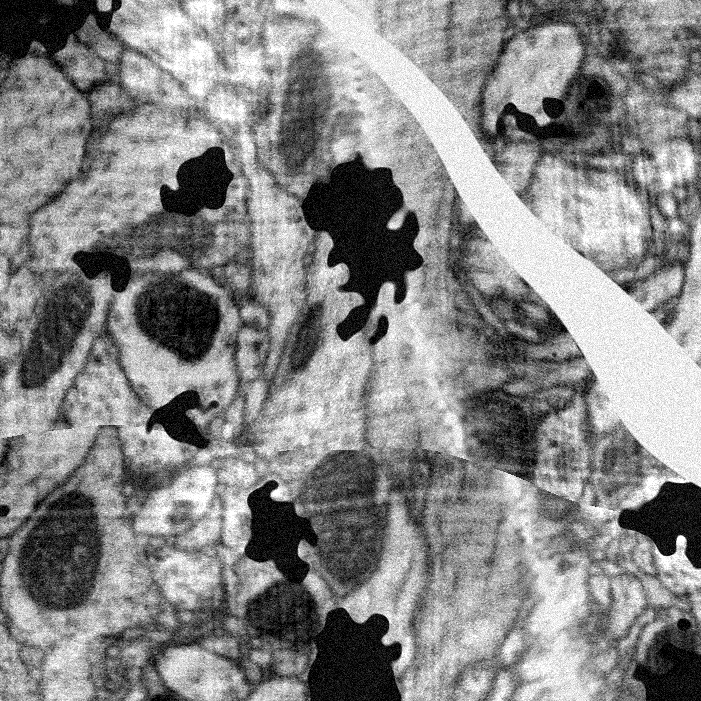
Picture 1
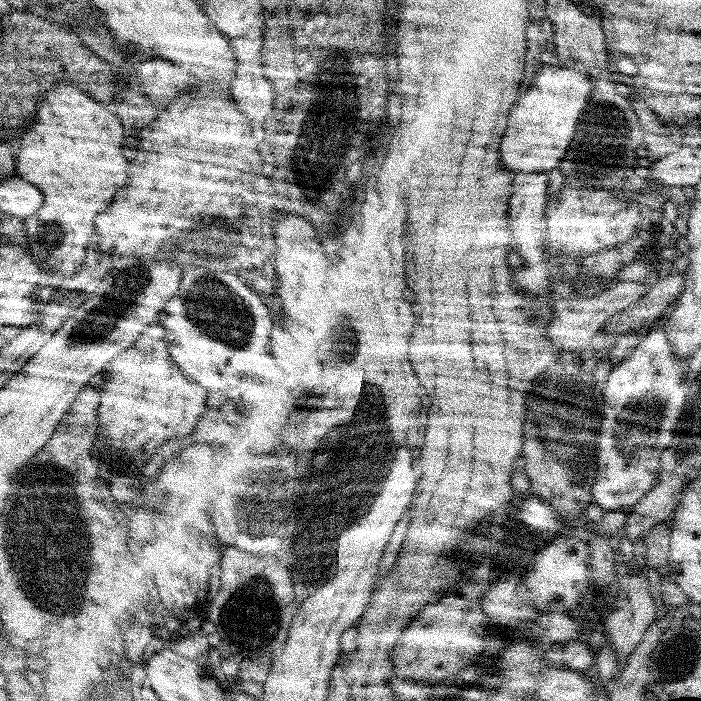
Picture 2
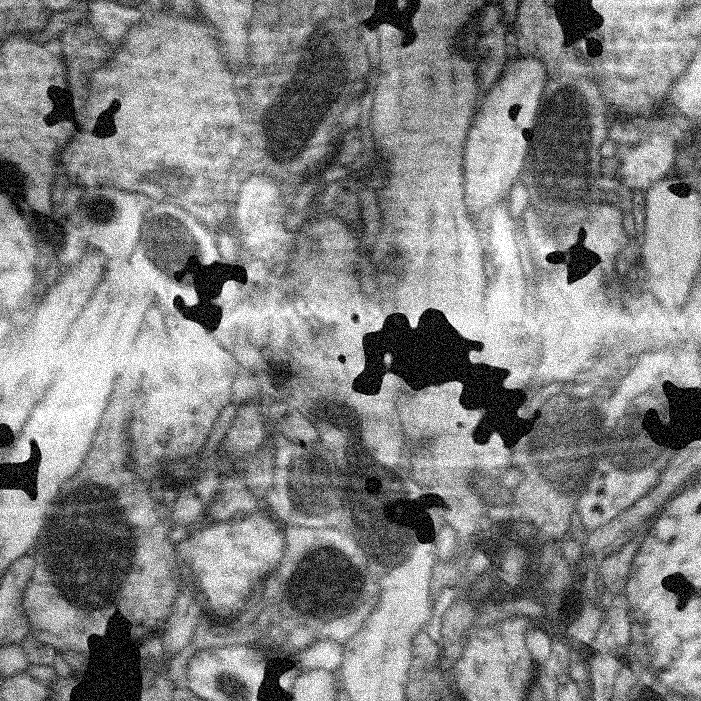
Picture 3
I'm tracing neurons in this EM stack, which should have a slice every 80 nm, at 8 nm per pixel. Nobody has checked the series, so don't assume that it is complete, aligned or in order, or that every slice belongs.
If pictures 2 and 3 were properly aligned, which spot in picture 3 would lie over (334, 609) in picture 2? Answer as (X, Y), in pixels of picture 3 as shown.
(410, 619)

